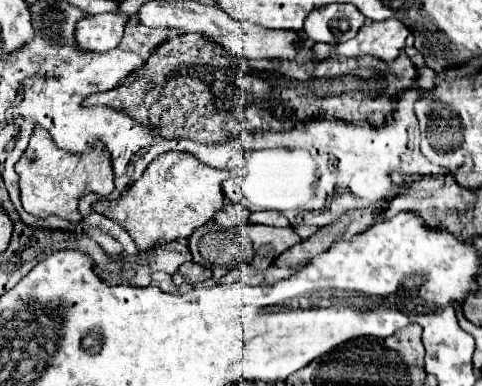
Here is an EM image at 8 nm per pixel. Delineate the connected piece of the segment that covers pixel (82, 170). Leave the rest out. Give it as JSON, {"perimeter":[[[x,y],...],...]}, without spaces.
{"perimeter":[[[34,127],[26,155],[18,161],[16,171],[20,177],[20,201],[24,211],[40,219],[48,215],[58,215],[62,219],[78,223],[78,199],[84,193],[98,193],[106,197],[114,189],[110,153],[106,151],[106,147],[102,147],[102,141],[94,143],[88,155],[74,155],[70,151],[62,151],[60,147],[56,147],[50,139],[50,133],[44,127]]]}

